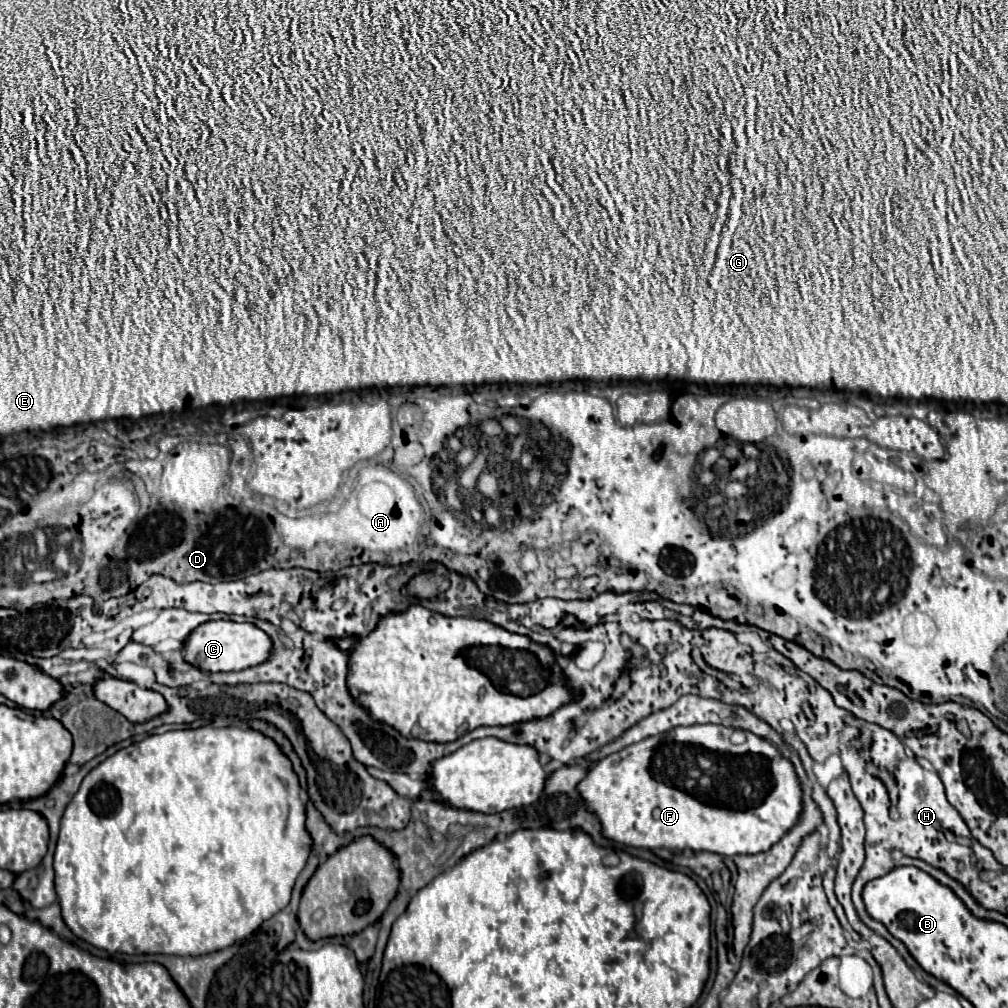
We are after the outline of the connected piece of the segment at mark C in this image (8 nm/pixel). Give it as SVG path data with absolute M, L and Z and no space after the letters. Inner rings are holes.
M206 621L198 625L184 643L184 661L214 673L214 671L242 671L246 667L258 665L268 659L272 641L252 623L234 623L234 621Z

